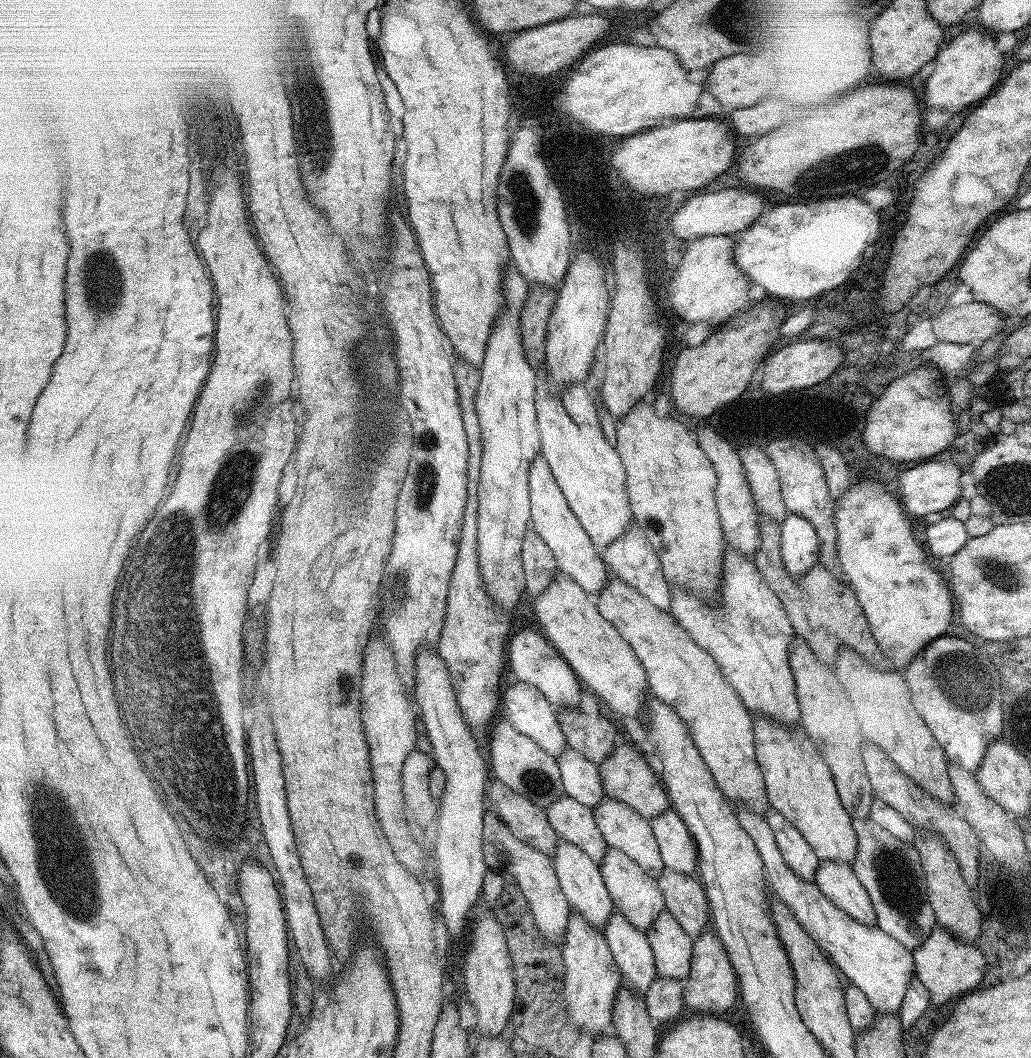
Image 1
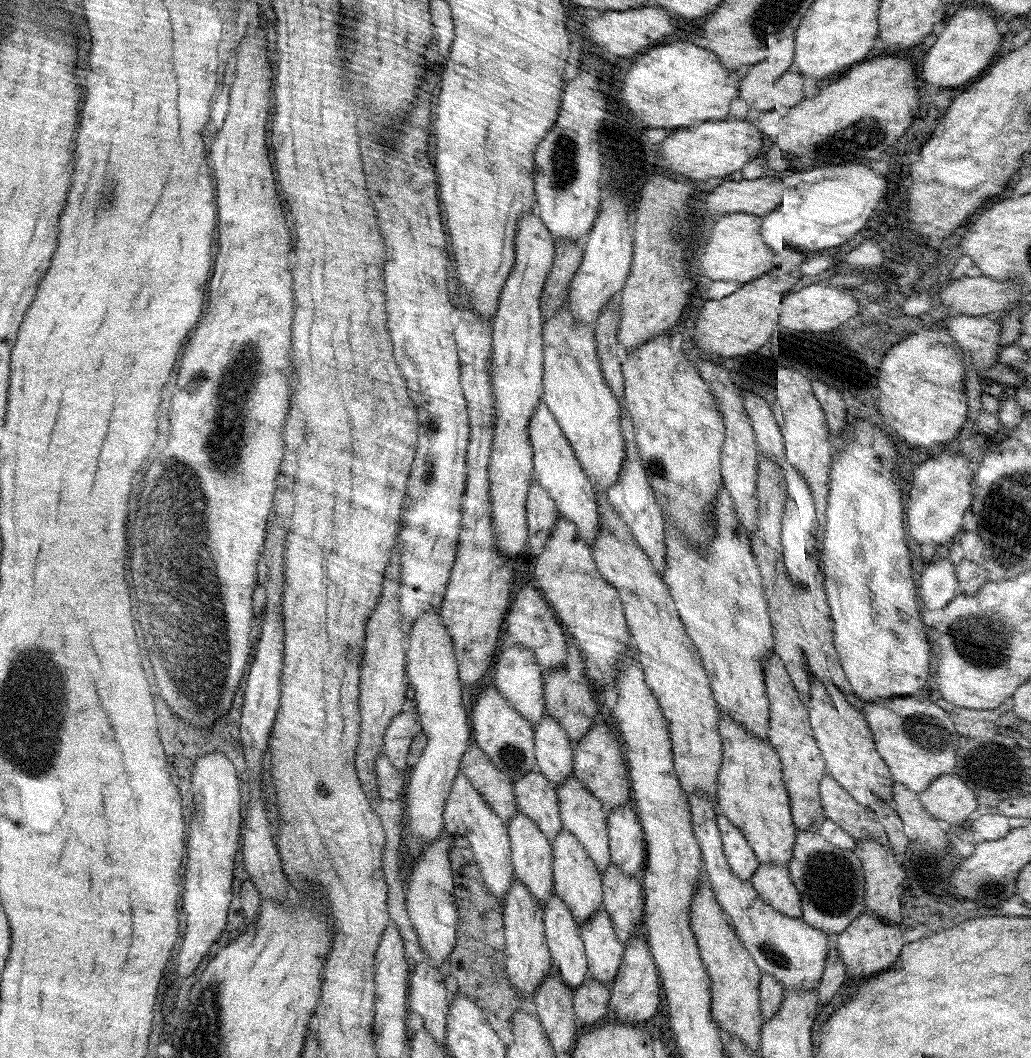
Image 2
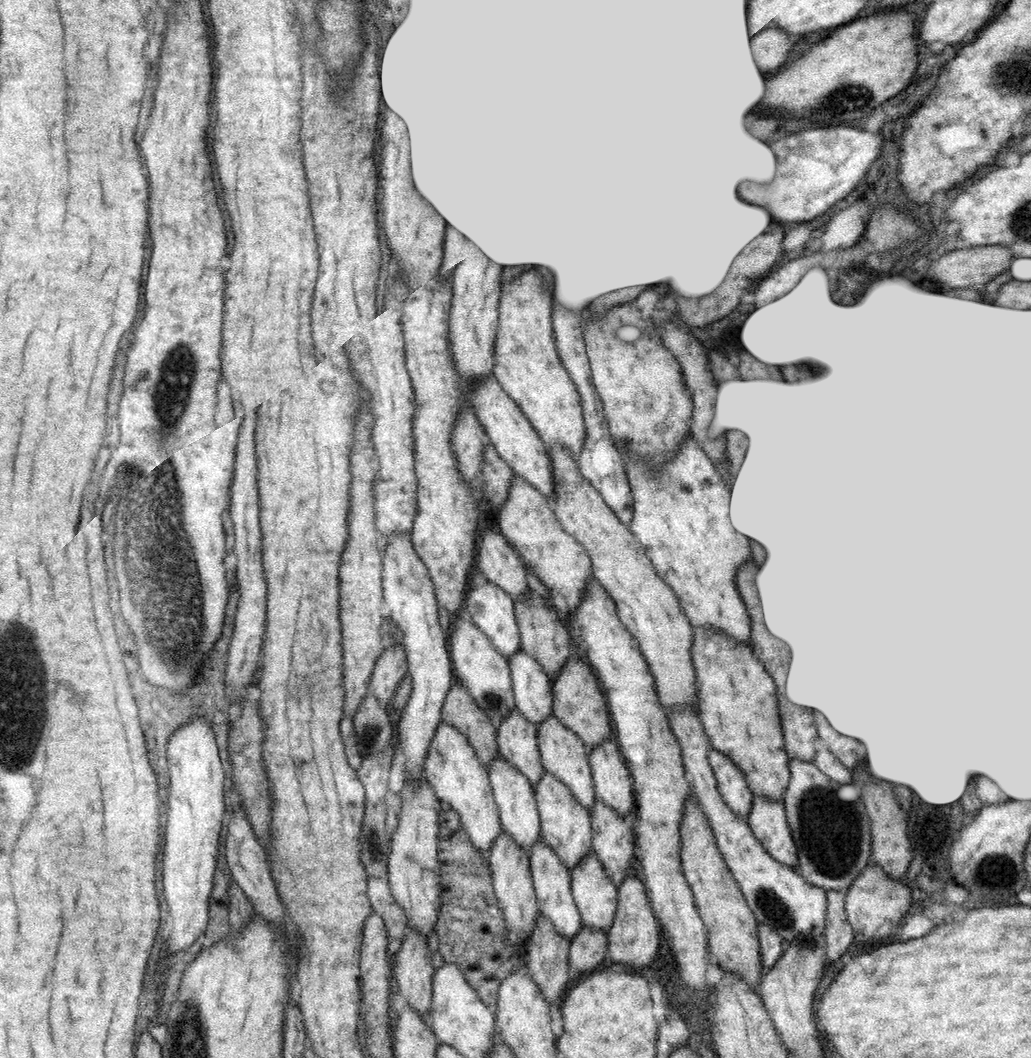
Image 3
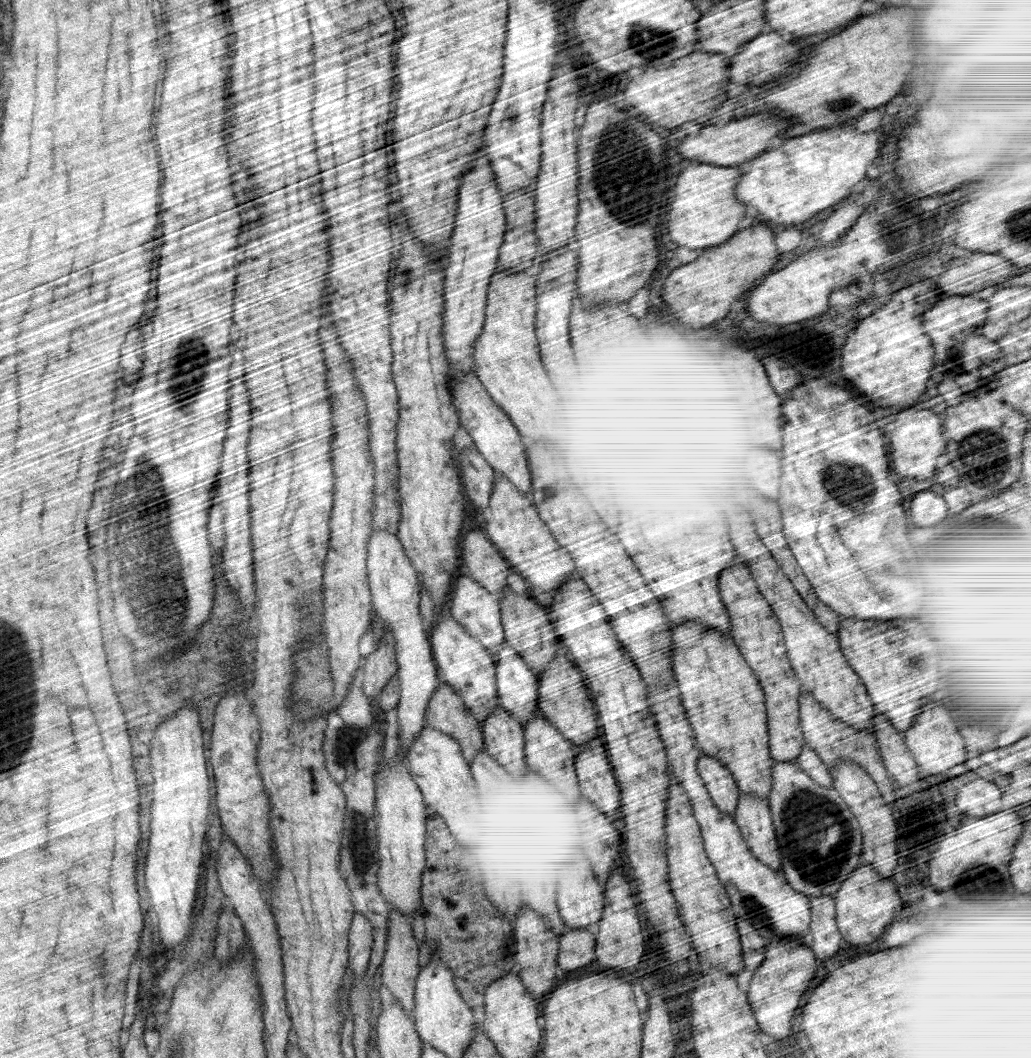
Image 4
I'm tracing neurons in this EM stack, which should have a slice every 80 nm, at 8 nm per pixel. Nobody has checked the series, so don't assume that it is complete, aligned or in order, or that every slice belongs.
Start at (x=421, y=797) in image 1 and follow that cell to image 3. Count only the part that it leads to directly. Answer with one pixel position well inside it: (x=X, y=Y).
(x=389, y=668)

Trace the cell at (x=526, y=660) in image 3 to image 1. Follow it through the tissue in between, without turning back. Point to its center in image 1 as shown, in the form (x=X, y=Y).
(x=580, y=776)

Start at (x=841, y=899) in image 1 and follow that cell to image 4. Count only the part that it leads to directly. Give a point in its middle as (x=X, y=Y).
(x=752, y=815)

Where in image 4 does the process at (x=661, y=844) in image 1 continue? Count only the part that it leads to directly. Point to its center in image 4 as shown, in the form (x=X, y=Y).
(x=596, y=781)

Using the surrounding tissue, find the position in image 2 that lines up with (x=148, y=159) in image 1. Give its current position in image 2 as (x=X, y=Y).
(x=175, y=56)

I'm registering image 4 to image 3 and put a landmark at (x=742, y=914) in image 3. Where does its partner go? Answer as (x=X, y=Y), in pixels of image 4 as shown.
(x=730, y=923)

